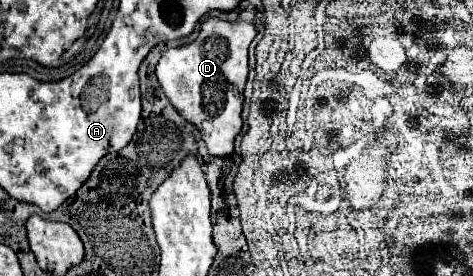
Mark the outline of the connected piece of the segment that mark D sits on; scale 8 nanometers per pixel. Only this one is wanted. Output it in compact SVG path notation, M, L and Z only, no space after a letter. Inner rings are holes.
M208 18L202 22L198 38L180 48L168 48L158 66L158 82L168 96L170 104L194 124L214 158L226 158L234 152L234 138L242 130L242 104L244 84L248 78L248 46L256 30L250 22L226 22Z

